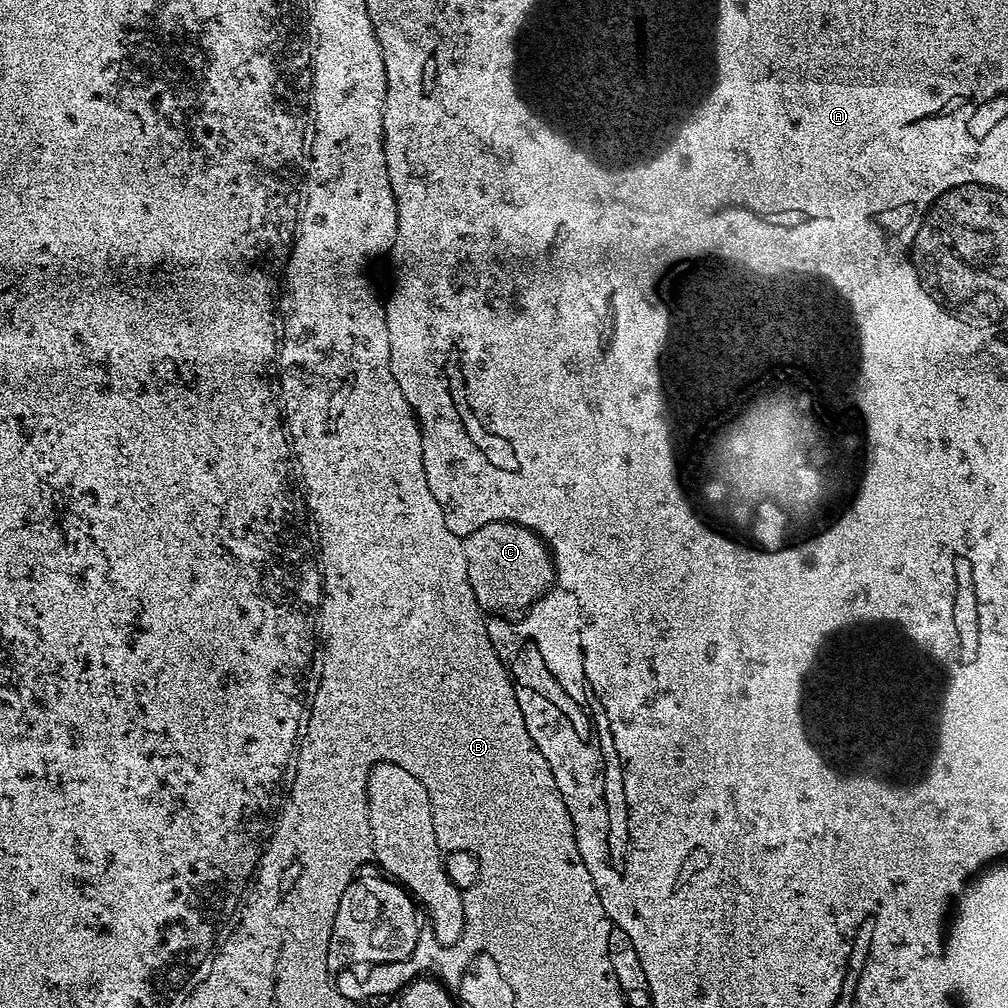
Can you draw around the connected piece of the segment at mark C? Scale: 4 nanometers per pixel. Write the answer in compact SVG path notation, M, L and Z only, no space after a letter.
M508 521L487 523L463 537L463 541L467 578L474 590L475 600L487 613L500 616L523 613L533 606L555 581L555 568L547 544L536 532L520 524Z

